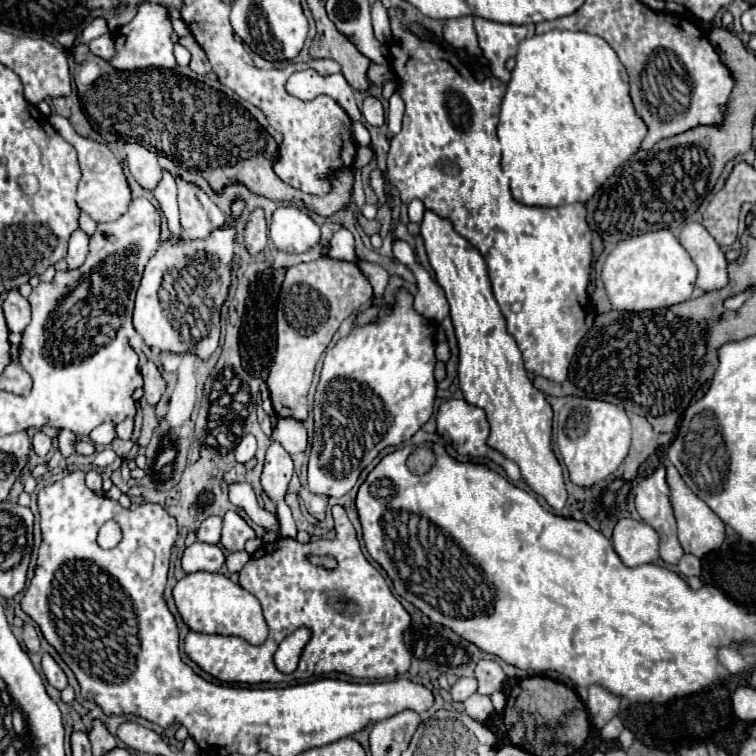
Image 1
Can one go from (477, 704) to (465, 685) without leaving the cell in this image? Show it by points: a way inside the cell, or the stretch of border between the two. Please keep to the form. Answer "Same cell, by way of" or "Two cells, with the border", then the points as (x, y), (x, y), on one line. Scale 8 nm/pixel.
Two cells, with the border (460, 705), (465, 700), (467, 700), (469, 696), (472, 696), (473, 694), (475, 694), (475, 692), (478, 691)

